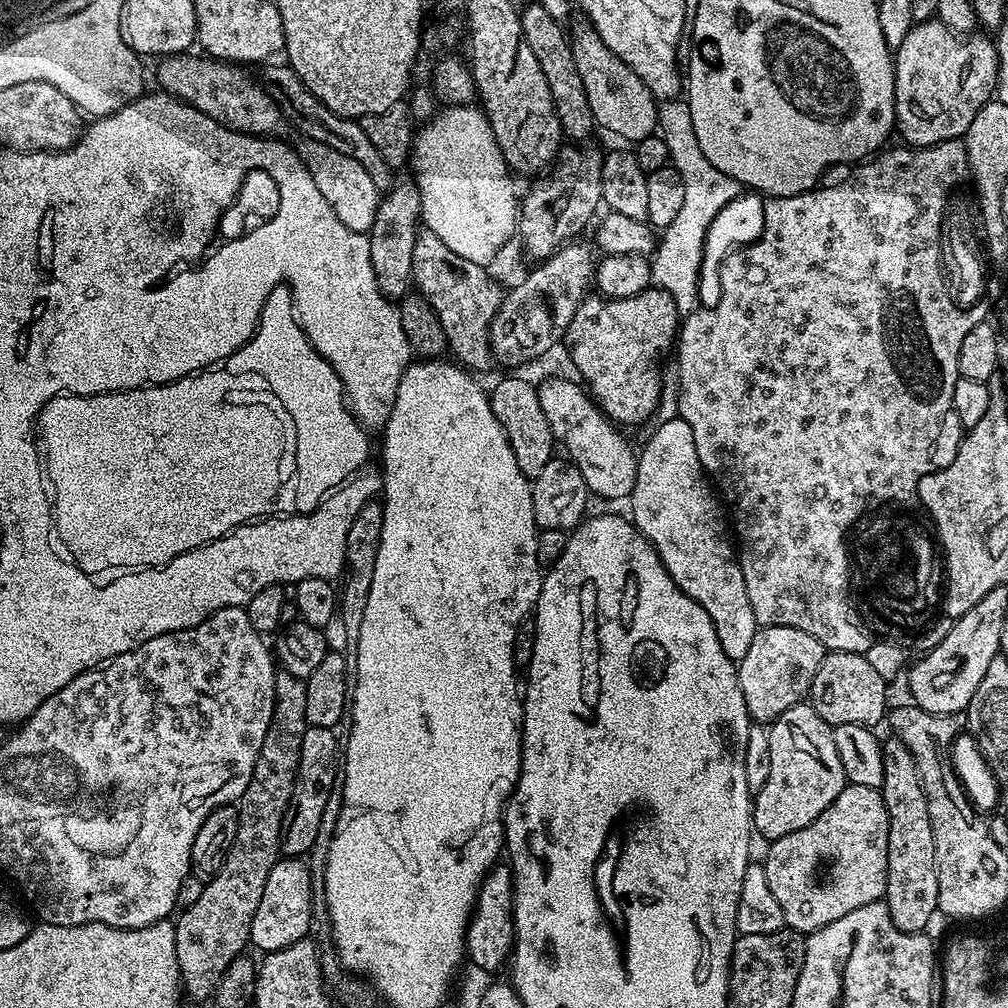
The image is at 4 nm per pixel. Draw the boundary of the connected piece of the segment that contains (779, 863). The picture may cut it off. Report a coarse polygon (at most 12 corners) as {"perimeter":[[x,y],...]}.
{"perimeter":[[848,784],[771,841],[766,882],[794,932],[884,898],[888,815]]}

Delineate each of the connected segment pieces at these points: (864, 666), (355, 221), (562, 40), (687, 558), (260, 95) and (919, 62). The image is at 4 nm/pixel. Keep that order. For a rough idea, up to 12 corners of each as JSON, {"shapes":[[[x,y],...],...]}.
{"shapes":[[[825,651],[810,703],[830,725],[885,723],[889,681]],[[304,138],[295,145],[346,230],[374,226],[381,189],[354,158]],[[539,2],[520,12],[554,98],[561,133],[584,142],[597,122],[571,39]],[[690,422],[639,449],[630,519],[722,650],[758,625]],[[204,54],[165,56],[167,95],[233,132],[287,137],[267,88]],[[913,23],[894,49],[905,145],[963,138],[993,99],[981,34]]]}

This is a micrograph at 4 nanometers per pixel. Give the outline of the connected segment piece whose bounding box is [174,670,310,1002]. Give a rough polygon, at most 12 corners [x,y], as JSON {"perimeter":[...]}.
{"perimeter":[[277,671],[238,834],[174,920],[187,999],[211,1000],[249,947],[308,727]]}

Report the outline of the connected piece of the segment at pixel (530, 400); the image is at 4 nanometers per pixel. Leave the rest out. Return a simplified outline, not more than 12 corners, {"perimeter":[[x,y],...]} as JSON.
{"perimeter":[[508,374],[490,388],[529,480],[554,459],[537,387]]}

